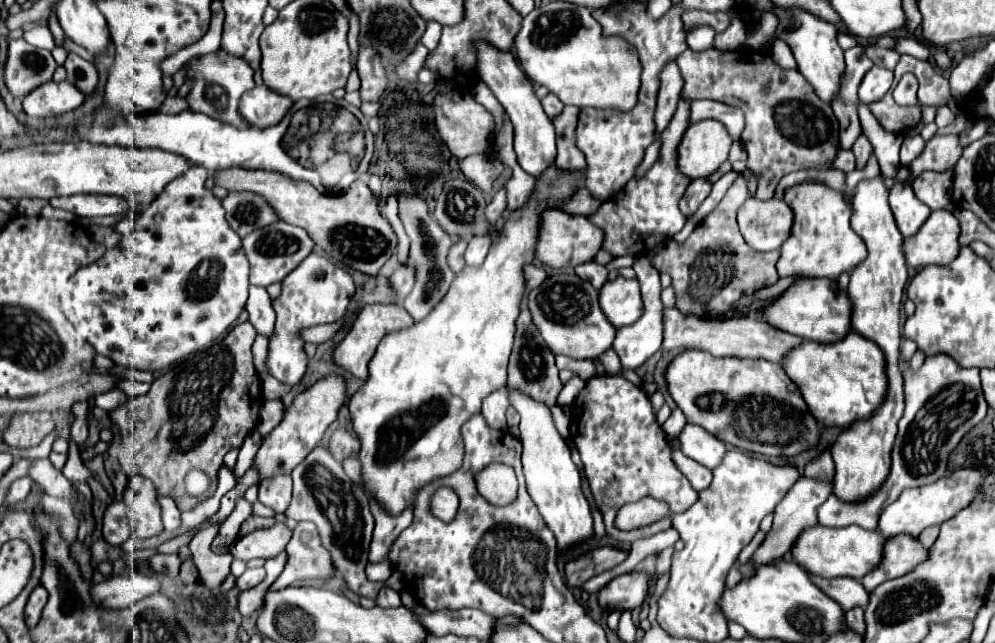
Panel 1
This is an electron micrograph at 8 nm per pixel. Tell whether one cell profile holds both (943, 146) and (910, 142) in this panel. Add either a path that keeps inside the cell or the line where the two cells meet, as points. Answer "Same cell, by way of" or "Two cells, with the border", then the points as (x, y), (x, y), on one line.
Two cells, with the border (908, 165), (909, 163), (911, 163), (911, 161), (917, 159), (917, 157), (919, 157), (921, 153), (923, 153), (923, 151), (925, 150), (926, 142)

